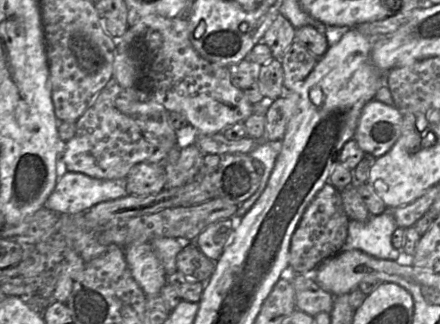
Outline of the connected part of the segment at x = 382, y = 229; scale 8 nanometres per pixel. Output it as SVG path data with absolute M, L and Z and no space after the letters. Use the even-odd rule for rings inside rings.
M388 208L380 215L371 215L365 222L350 220L343 250L356 249L383 260L402 260L402 252L394 248L391 242L392 234L397 228Z

